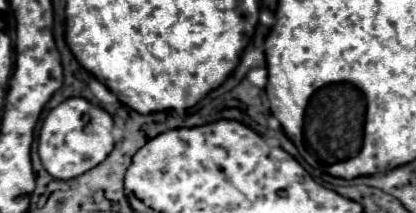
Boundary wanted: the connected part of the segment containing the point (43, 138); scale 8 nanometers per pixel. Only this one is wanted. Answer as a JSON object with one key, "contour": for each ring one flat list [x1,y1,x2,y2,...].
{"contour":[[70,97,54,107,42,123,38,147,44,169,56,179,74,179,98,163,102,163,113,150,115,141,111,138,113,117,104,109,80,97]]}

